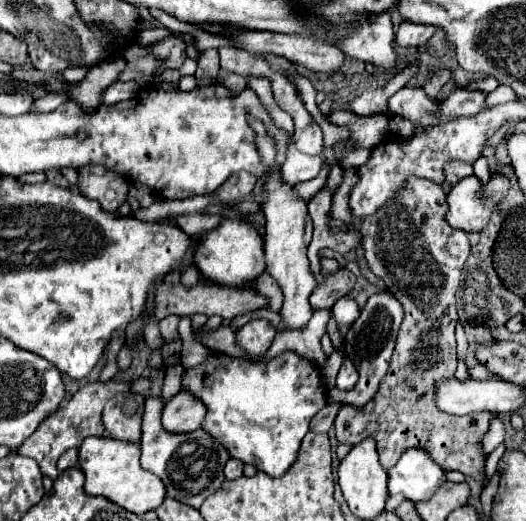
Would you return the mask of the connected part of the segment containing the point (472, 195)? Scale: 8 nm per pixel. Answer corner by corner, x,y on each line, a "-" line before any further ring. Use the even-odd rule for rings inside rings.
474,176
460,180
448,192
446,222
464,232
482,232
508,188
510,182
504,176
492,176
486,186
482,186

